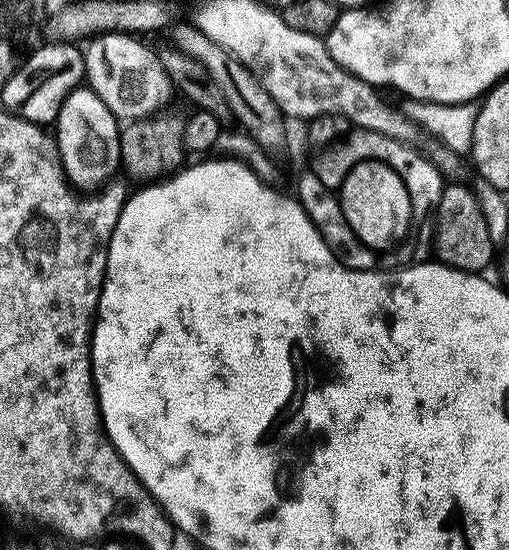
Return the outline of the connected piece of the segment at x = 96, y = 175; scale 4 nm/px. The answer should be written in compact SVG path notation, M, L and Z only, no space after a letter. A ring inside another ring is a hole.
M91 86L77 87L66 97L66 101L62 101L62 109L54 124L54 138L56 148L60 151L60 163L64 166L65 176L77 188L92 187L95 183L103 184L113 176L111 174L116 166L117 169L121 166L121 130L116 114Z

